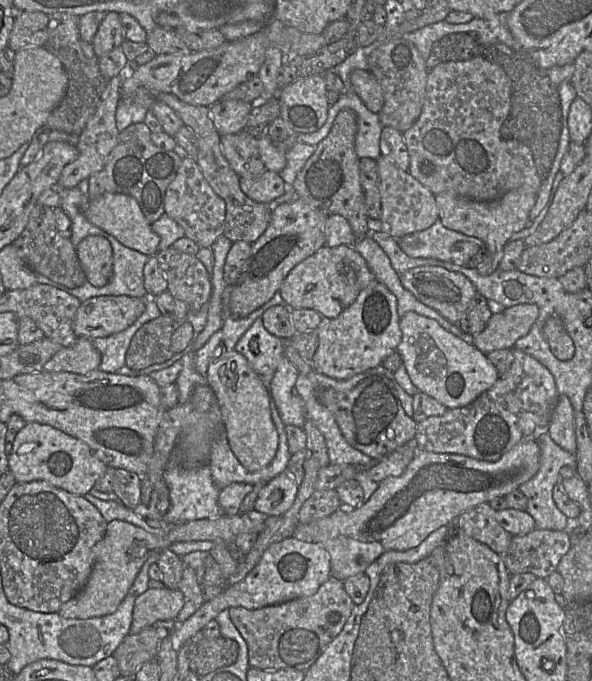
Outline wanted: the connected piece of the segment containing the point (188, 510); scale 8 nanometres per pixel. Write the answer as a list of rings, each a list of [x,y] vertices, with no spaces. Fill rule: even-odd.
[[[172,464],[164,472],[164,479],[169,489],[170,507],[162,520],[171,525],[199,520],[214,519],[223,515],[218,503],[220,489],[213,482],[210,466],[183,468]]]

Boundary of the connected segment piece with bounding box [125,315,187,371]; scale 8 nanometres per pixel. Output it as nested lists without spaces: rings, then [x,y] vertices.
[[[161,315],[143,324],[131,339],[126,351],[125,365],[136,371],[165,362],[175,354],[171,336],[187,318]]]

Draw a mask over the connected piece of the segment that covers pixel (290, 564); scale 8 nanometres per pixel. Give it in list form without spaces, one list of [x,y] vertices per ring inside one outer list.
[[[293,536],[271,544],[257,565],[238,583],[225,590],[211,601],[204,602],[186,621],[172,631],[173,648],[178,651],[209,621],[224,609],[242,607],[258,609],[289,600],[313,595],[331,577],[330,556],[322,546],[302,541]]]

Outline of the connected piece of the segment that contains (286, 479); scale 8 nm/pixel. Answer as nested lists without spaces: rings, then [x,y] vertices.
[[[285,471],[264,485],[253,510],[268,516],[280,515],[292,506],[297,491],[293,474]]]

